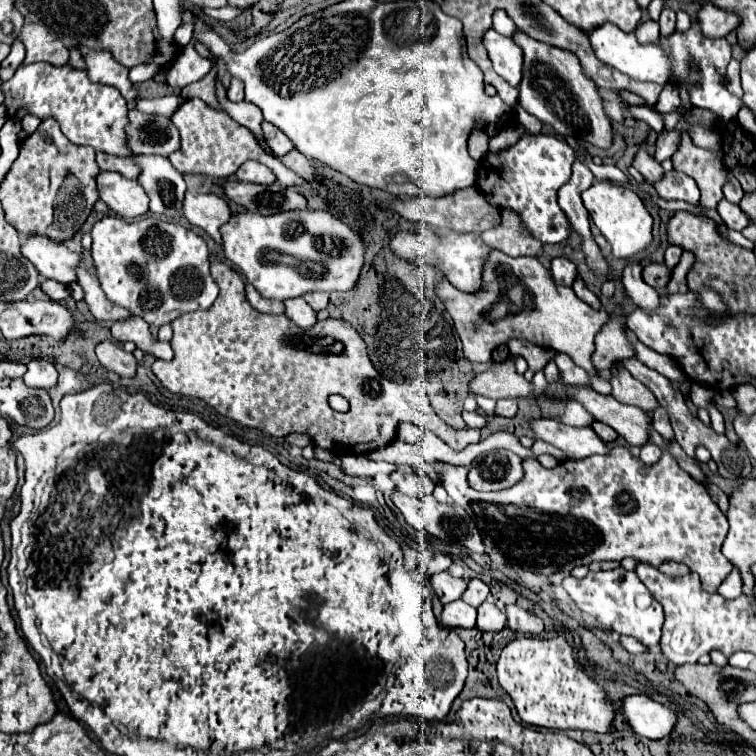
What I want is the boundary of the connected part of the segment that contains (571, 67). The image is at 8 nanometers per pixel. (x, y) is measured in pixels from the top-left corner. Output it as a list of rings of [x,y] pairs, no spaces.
[[[517,32],[513,40],[521,46],[525,54],[523,62],[523,80],[519,84],[519,106],[525,108],[529,114],[539,118],[543,124],[549,124],[555,128],[557,134],[563,138],[573,136],[579,140],[579,134],[587,130],[591,134],[587,138],[589,144],[597,148],[609,148],[613,140],[611,122],[607,120],[603,112],[603,102],[599,98],[597,86],[593,80],[587,80],[583,76],[583,68],[579,64],[579,58],[571,52],[563,52],[561,48],[551,48],[549,44],[543,44],[539,40],[531,40],[527,34]]]

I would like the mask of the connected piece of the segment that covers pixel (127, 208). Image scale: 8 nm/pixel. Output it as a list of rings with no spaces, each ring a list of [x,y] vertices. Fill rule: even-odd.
[[[101,172],[97,188],[101,200],[123,218],[137,218],[149,212],[149,196],[135,180],[127,180],[117,172]]]

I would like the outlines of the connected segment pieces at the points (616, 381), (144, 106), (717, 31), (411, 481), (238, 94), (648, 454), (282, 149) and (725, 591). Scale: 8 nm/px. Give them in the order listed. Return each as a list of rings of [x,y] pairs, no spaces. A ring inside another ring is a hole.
[[[613,366],[613,370],[615,370],[615,374],[611,378],[613,398],[617,398],[623,404],[637,406],[637,408],[641,408],[645,412],[653,412],[655,408],[659,408],[657,398],[653,396],[653,392],[647,386],[639,384],[637,380],[633,380],[629,376],[629,372],[623,372],[623,368]]]
[[[165,96],[165,98],[155,98],[155,100],[137,98],[137,110],[155,112],[159,116],[173,116],[179,104],[181,104],[181,96]]]
[[[709,2],[703,4],[697,20],[701,24],[703,34],[711,36],[711,38],[727,36],[729,32],[733,32],[741,24],[741,18],[737,14],[721,10],[721,8],[713,8]]]
[[[397,470],[391,474],[395,486],[399,492],[403,494],[411,494],[411,496],[421,496],[421,494],[433,494],[433,482],[429,480],[429,476],[425,474],[417,474],[417,472],[403,472]]]
[[[233,78],[231,80],[231,86],[227,90],[227,98],[231,102],[241,102],[243,100],[243,82],[239,78]]]
[[[645,444],[643,448],[641,448],[641,460],[645,462],[645,464],[655,464],[657,460],[659,460],[659,456],[661,456],[661,452],[657,450],[657,446],[655,444]]]
[[[263,122],[263,132],[265,132],[267,144],[271,146],[271,150],[275,150],[275,154],[281,154],[283,156],[283,154],[289,154],[293,150],[291,140],[279,128],[275,128],[273,124]]]
[[[733,568],[733,572],[723,580],[723,584],[719,586],[719,594],[723,594],[723,598],[727,598],[727,600],[739,598],[743,594],[743,580],[741,580],[741,572],[737,568]]]

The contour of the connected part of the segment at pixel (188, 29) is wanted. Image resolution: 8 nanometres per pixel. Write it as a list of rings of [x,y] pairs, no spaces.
[[[181,24],[181,26],[177,28],[177,32],[175,32],[175,42],[177,42],[179,46],[187,46],[187,44],[191,42],[191,38],[193,38],[193,26],[195,26],[195,24]]]

